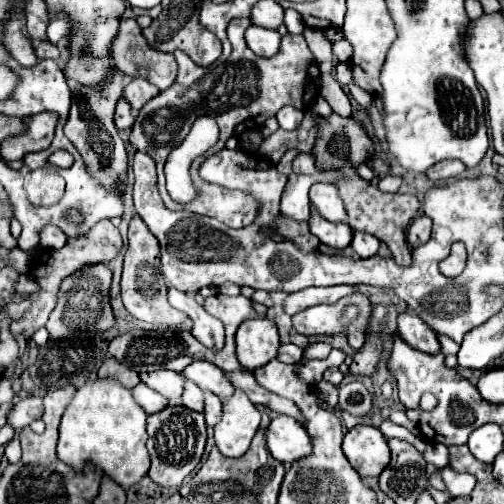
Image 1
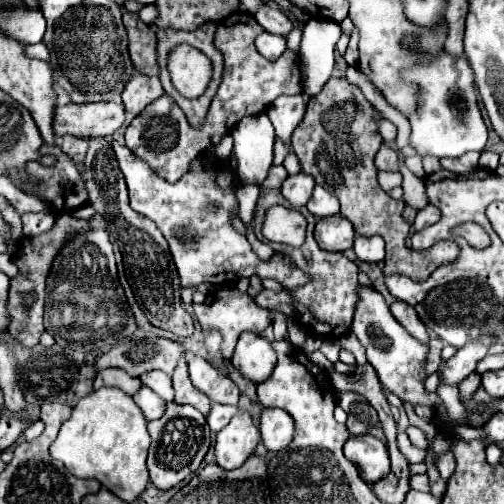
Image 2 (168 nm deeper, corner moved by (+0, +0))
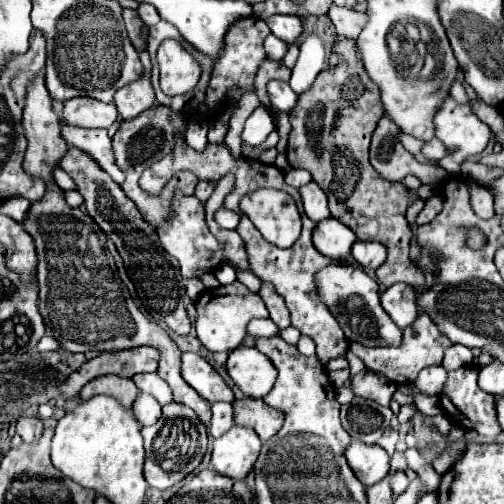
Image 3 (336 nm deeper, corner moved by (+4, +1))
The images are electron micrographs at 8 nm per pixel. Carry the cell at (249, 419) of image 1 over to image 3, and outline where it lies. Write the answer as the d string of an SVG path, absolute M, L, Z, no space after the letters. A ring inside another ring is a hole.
M233 424L221 438L213 440L211 464L223 476L243 480L253 468L261 450L259 436L247 428Z

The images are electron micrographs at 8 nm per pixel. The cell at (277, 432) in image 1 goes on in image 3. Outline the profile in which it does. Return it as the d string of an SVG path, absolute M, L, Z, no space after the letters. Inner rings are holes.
M255 398L235 400L233 410L235 410L235 422L253 428L261 438L261 442L267 442L271 436L275 436L285 420L281 410L271 408L263 400Z

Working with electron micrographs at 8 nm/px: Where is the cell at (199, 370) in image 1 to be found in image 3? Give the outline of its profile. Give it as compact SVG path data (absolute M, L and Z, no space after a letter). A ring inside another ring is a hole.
M185 352L181 356L183 366L181 366L181 376L185 378L185 382L195 388L199 392L199 396L203 396L209 402L233 402L233 390L225 384L225 380L217 374L217 370L199 354L193 352Z

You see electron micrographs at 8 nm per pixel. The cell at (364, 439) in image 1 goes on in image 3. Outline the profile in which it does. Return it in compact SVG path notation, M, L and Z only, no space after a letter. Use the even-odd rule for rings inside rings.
M351 440L345 450L345 458L363 486L377 484L389 472L389 456L381 446L375 444Z

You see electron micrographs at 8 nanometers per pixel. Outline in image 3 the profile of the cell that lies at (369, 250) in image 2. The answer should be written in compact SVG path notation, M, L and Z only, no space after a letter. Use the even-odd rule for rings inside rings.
M355 240L351 256L355 258L357 264L361 264L363 268L373 268L377 270L383 262L385 262L385 248L379 242L363 242L363 240Z

